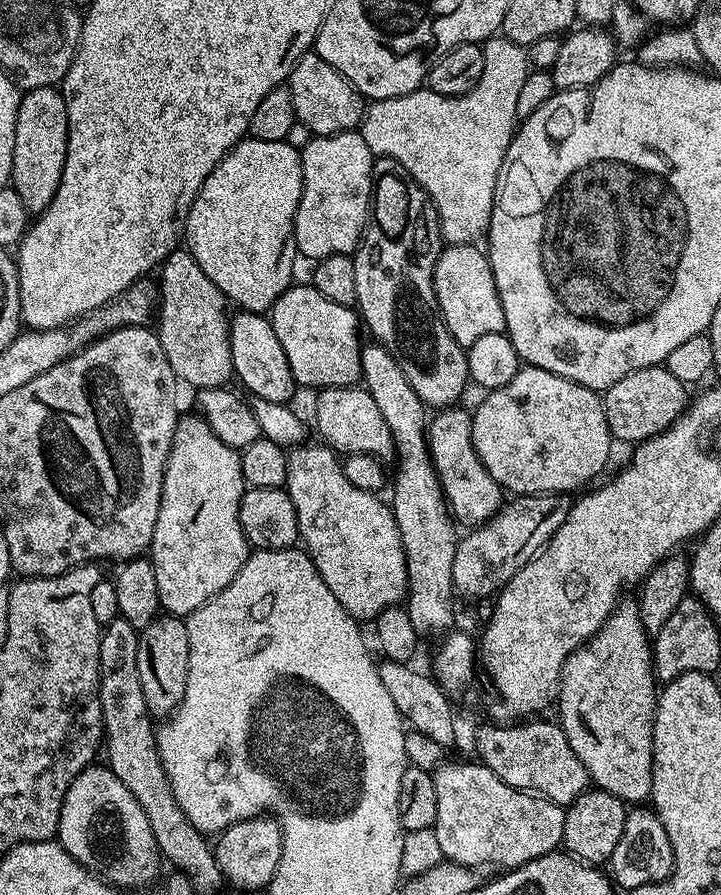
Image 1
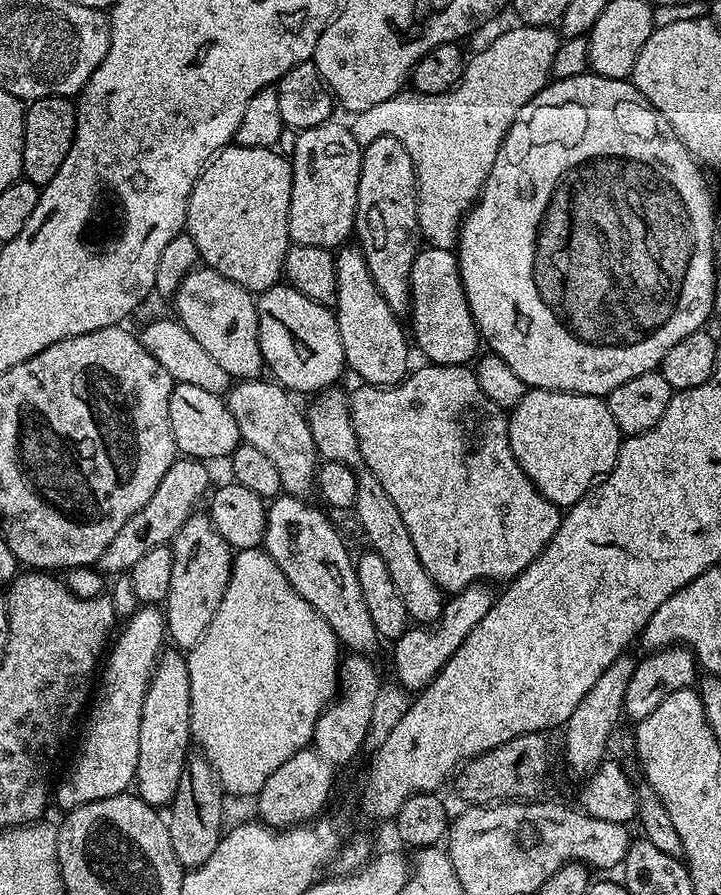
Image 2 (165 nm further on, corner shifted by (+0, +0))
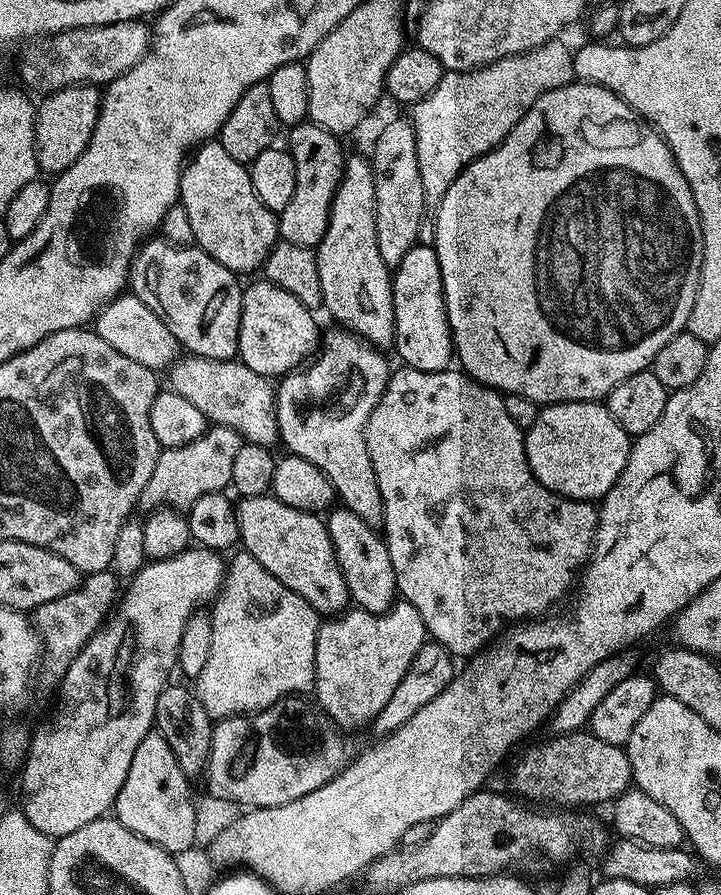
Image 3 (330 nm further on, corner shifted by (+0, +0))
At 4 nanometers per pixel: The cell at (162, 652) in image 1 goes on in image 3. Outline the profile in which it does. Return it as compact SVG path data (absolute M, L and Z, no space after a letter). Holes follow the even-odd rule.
M150 731L146 738L142 738L138 750L134 750L126 782L122 782L122 790L118 790L114 805L115 819L120 820L126 830L154 842L162 850L173 854L187 852L195 842L196 810L194 795L188 784L190 777L182 770L178 758L174 758L170 742L166 742L160 732Z

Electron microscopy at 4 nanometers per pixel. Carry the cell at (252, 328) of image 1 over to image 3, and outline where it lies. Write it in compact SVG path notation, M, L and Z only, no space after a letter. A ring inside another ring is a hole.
M149 238L136 249L130 265L130 292L137 296L150 310L157 312L170 326L170 334L185 353L211 360L230 360L239 353L238 334L242 318L242 302L245 289L240 288L241 277L222 262L210 258L199 246L172 244L163 238Z

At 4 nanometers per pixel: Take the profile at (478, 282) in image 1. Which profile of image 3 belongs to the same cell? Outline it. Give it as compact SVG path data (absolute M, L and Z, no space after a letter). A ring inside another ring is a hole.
M417 242L412 249L398 262L398 266L391 273L392 297L394 298L394 326L396 338L394 352L400 355L401 365L422 370L423 372L442 372L453 363L454 349L452 347L452 331L450 322L446 318L446 302L442 290L442 266L438 266L438 254L435 247L430 244Z

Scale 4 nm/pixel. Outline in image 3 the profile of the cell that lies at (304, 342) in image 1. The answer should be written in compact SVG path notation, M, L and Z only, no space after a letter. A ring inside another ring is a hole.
M257 280L257 284L247 285L244 293L238 359L260 376L283 378L297 371L317 351L322 339L322 328L316 325L312 317L315 316L313 309L302 306L294 294L286 294L286 290L274 286L269 280Z

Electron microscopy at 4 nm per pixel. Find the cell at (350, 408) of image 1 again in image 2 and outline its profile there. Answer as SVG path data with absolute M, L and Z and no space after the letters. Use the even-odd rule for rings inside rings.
M431 362L423 365L425 368L409 371L408 376L401 384L395 384L392 388L376 388L373 384L361 383L360 388L350 392L348 396L348 409L354 426L354 434L358 438L358 450L373 474L382 482L386 494L398 506L398 514L402 514L402 522L406 522L406 530L414 542L414 550L418 550L418 558L422 566L426 566L426 574L434 578L434 582L445 593L455 594L463 588L469 588L477 582L493 582L492 580L504 580L511 582L516 575L554 538L562 519L559 507L552 505L538 489L532 485L531 478L518 466L514 458L514 450L510 450L510 438L508 437L508 416L505 409L492 404L486 394L478 386L478 378L471 367L462 364L434 364Z

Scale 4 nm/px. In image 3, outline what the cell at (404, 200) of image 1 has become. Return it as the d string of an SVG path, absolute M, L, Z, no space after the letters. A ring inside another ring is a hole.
M411 119L392 120L380 133L376 136L376 141L372 144L372 152L370 151L370 159L372 161L372 173L376 176L374 182L374 198L376 199L376 229L378 230L378 254L382 254L382 262L386 262L386 266L390 270L395 270L398 262L402 262L402 258L406 258L407 252L417 244L420 239L420 223L426 219L426 209L424 207L424 195L422 194L422 174L418 174L418 146L416 145L416 128L413 126Z

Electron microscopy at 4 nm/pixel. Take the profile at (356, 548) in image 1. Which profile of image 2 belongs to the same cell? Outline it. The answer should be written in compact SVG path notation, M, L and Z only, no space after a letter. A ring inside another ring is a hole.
M257 378L233 383L226 393L226 403L234 422L238 422L243 443L262 450L270 462L278 466L278 478L284 483L283 491L290 496L307 497L316 483L318 453L310 434L308 417L292 399L293 393L271 379Z

